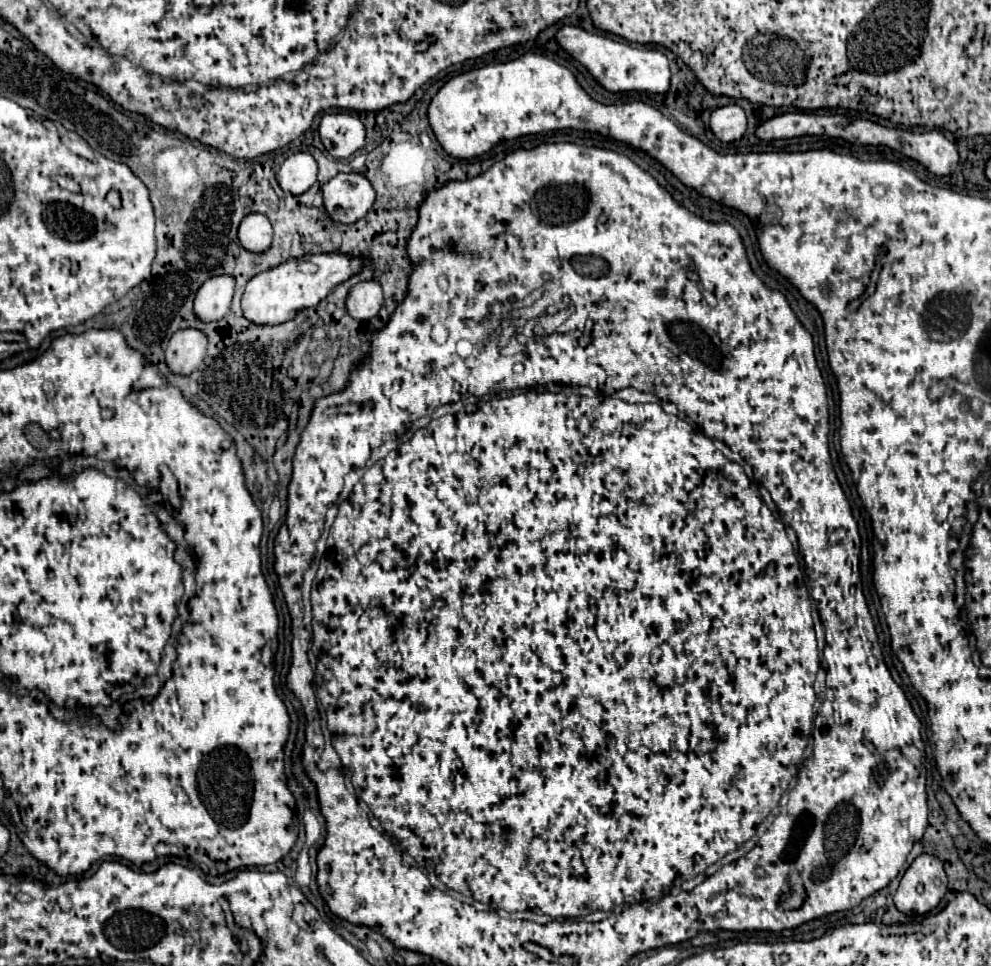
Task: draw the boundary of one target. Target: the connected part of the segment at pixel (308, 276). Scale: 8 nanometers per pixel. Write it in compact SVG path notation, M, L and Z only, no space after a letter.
M322 253L322 255L304 255L292 259L252 277L242 295L242 315L256 325L280 325L294 319L302 309L318 305L338 283L346 281L362 267L362 257L342 255L342 253Z

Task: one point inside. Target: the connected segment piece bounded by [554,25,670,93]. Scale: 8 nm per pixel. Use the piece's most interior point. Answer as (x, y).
(617, 67)

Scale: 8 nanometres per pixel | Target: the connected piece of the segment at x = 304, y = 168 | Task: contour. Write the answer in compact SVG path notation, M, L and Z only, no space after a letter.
M294 153L290 155L280 171L278 171L278 183L286 193L302 195L316 183L318 165L310 153Z

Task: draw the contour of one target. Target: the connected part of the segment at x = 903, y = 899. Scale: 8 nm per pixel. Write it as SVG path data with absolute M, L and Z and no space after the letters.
M920 855L906 869L894 895L894 905L906 915L924 915L940 903L944 893L946 873L942 861L934 855Z

